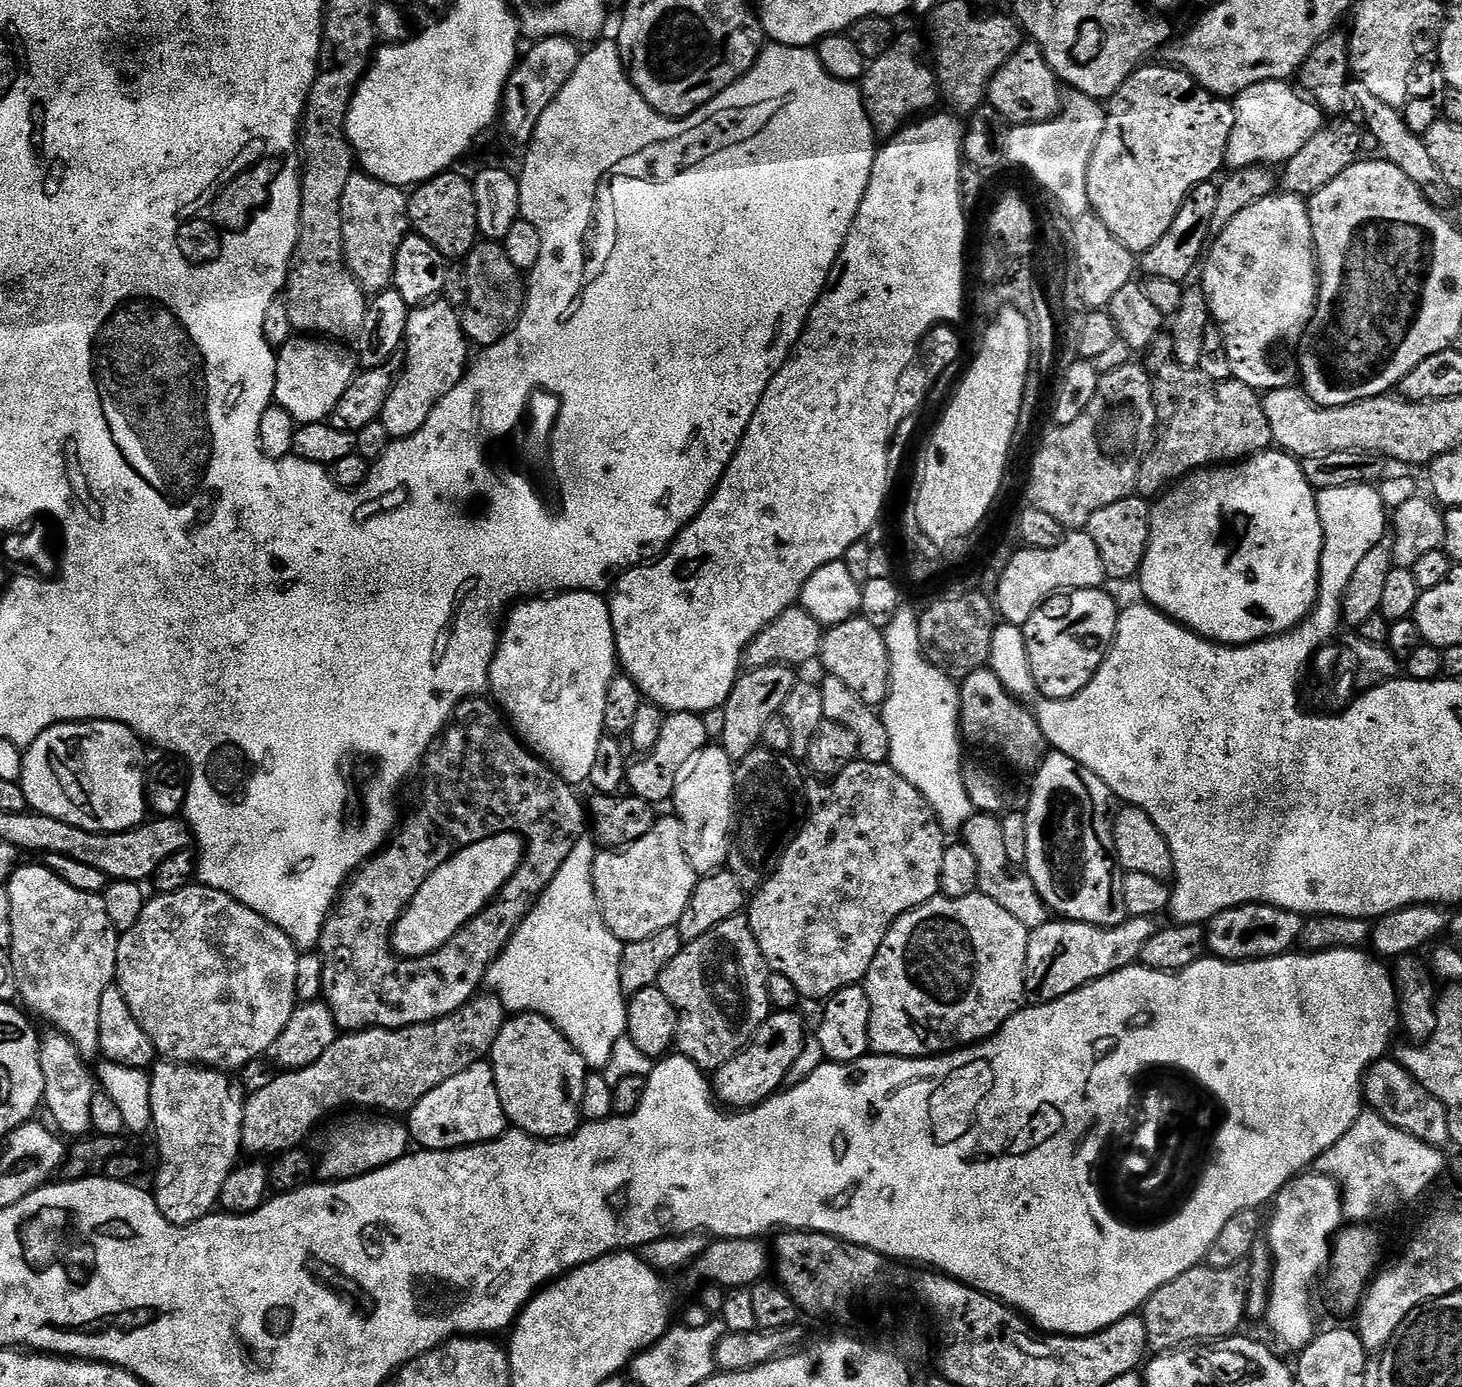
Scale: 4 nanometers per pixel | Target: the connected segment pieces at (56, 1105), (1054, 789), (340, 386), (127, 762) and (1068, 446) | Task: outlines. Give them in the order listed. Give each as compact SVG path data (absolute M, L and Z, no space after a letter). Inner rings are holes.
M48 1030L43 1033L40 1042L40 1061L44 1079L44 1103L52 1120L65 1137L84 1138L93 1131L90 1118L90 1102L94 1102L98 1091L98 1080L90 1069L89 1061L81 1056L80 1051L61 1032Z
M1055 750L1049 751L1035 769L1032 797L1026 807L1026 871L1034 882L1045 906L1057 917L1093 924L1099 928L1113 928L1129 919L1126 902L1122 902L1122 882L1125 871L1116 861L1112 822L1114 797L1098 774L1086 770L1074 758Z
M300 334L278 350L274 400L295 418L297 425L327 421L334 406L338 406L338 398L346 394L346 386L350 386L358 371L358 360L349 349L348 353L344 348L347 347L340 342Z
M86 720L56 724L47 728L24 752L24 765L18 781L26 794L29 809L43 816L58 818L58 822L70 822L91 832L125 832L144 823L149 811L144 796L146 759L141 737L125 724L113 720Z
M1133 362L1119 370L1103 373L1098 382L1098 391L1090 406L1082 410L1082 415L1075 422L1070 422L1070 426L1056 426L1053 429L1053 432L1045 434L1032 460L1032 469L1028 472L1027 503L1058 518L1066 530L1084 530L1102 506L1122 502L1122 498L1137 491L1140 467L1156 434L1156 407L1147 367L1143 363Z

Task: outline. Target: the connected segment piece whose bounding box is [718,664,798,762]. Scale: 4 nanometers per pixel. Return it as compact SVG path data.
M771 664L745 671L737 679L722 709L724 721L720 724L718 740L719 747L724 748L734 762L745 760L755 752L762 738L762 730L770 723L770 718L781 715L786 698L790 698L790 690L794 690L798 682L798 676L792 672L795 671L787 664Z

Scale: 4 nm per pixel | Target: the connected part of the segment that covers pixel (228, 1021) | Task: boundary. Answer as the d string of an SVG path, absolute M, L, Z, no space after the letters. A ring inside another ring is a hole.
M193 882L190 886L186 886L174 894L165 896L156 894L153 897L153 900L151 897L145 903L142 918L138 918L138 923L118 939L115 987L122 990L122 998L126 998L130 1011L134 1013L134 1018L138 1018L142 1030L146 1030L146 1034L150 1034L157 1053L165 1061L174 1064L195 1064L217 1070L233 1070L232 1068L243 1070L251 1060L261 1059L267 1053L268 1048L278 1038L278 1034L285 1030L286 1024L290 1022L292 1012L298 1005L296 983L298 982L298 962L301 953L278 926L274 926L266 918L262 918L262 914L254 914L254 910L242 906L237 900L230 898L230 894L226 894L222 890L214 890L199 882Z

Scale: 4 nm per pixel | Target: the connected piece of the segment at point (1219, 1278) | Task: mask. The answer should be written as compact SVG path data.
M1248 1265L1230 1266L1226 1270L1197 1266L1178 1274L1166 1286L1154 1290L1154 1294L1144 1303L1142 1315L1146 1322L1146 1338L1153 1353L1170 1352L1197 1342L1219 1342L1229 1339L1241 1331L1240 1323L1245 1323L1247 1310Z

